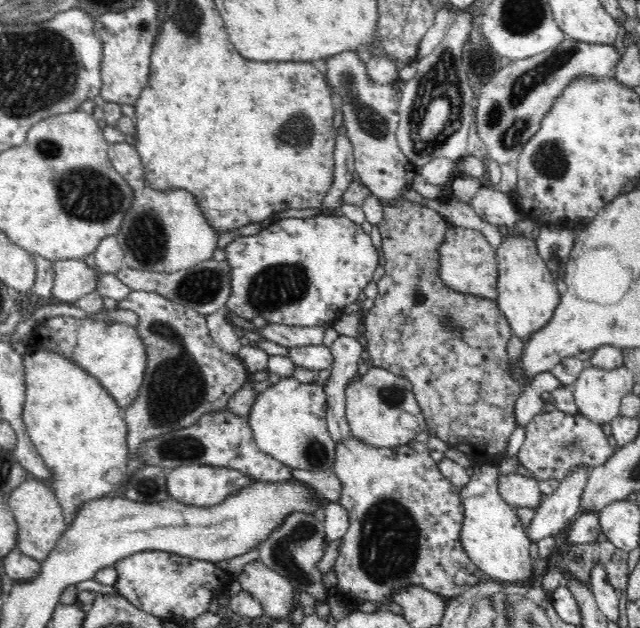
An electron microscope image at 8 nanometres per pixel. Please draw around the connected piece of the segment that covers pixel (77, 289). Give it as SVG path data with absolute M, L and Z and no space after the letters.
M59 259L53 261L55 273L52 295L62 303L75 304L79 297L95 292L99 269L90 268L84 261Z

